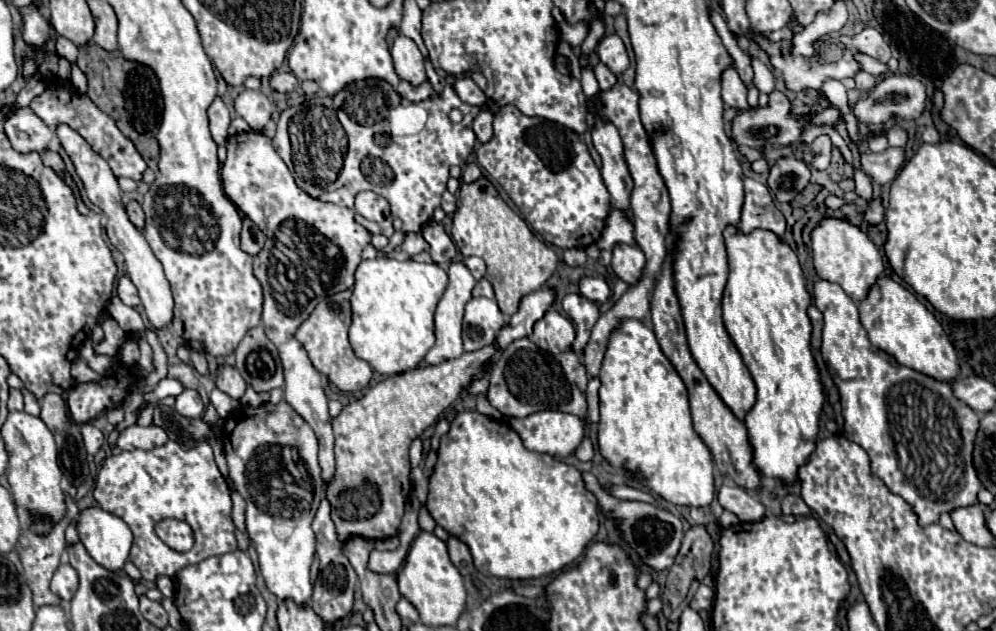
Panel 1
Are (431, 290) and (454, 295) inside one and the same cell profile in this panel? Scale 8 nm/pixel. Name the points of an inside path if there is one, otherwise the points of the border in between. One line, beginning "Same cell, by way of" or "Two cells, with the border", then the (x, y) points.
Two cells, with the border (424, 363), (425, 355), (436, 341), (434, 314), (448, 285), (446, 271)

